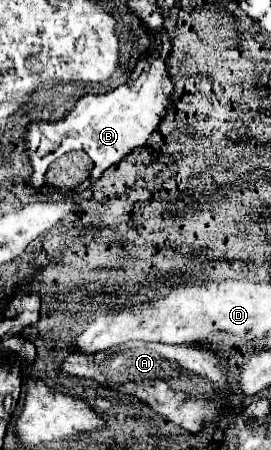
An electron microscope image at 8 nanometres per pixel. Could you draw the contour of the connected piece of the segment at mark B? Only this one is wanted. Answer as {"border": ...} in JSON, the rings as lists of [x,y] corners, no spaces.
{"border":[[[150,25],[144,27],[148,29],[148,33],[152,33],[150,45],[154,47],[150,47],[138,59],[128,83],[104,95],[82,95],[76,101],[76,105],[64,115],[64,119],[58,121],[32,119],[26,125],[24,147],[32,163],[30,179],[26,181],[28,189],[38,191],[38,187],[44,183],[48,163],[62,157],[68,151],[86,151],[90,155],[90,159],[94,161],[92,171],[96,181],[108,167],[118,163],[126,153],[130,153],[138,145],[144,145],[150,133],[158,127],[172,99],[172,83],[166,73],[166,55],[170,53],[170,41],[162,31],[152,29]]]}

